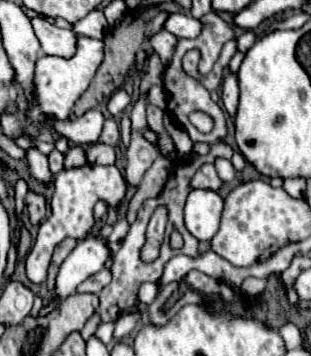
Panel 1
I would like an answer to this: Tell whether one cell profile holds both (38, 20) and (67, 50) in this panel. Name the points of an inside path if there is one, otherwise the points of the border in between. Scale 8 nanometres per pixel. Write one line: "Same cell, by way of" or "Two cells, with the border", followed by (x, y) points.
Same cell, by way of (48, 39)

